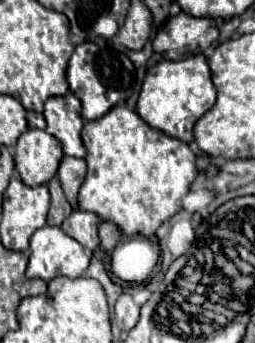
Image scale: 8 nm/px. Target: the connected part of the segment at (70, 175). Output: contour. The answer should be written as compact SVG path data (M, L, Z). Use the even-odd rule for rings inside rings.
M63 156L61 166L57 170L57 178L61 180L65 198L69 200L69 204L75 208L77 206L77 192L85 180L87 174L87 166L83 158L71 158L71 156Z

